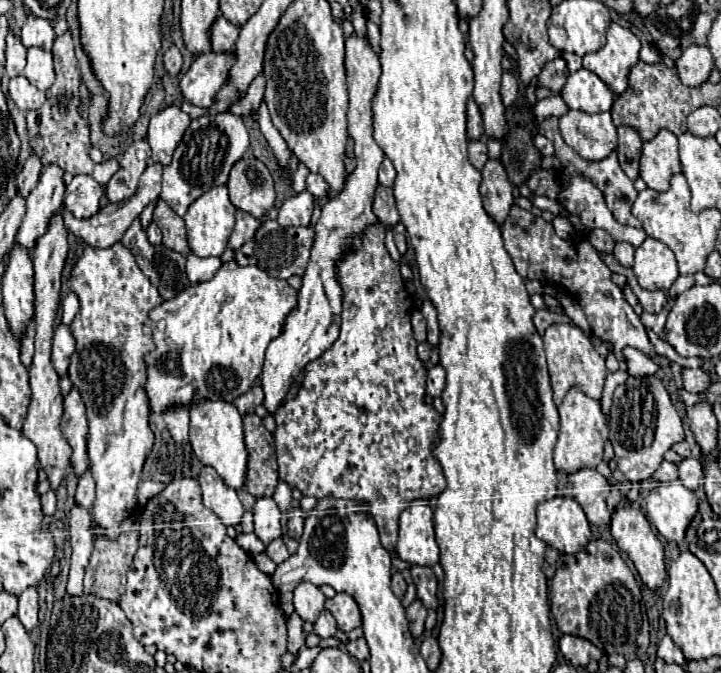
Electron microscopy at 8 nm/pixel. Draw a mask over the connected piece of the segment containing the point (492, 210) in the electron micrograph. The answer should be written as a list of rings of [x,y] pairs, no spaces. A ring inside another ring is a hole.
[[[489,159],[481,175],[483,175],[481,197],[485,211],[499,227],[503,227],[503,221],[507,219],[507,213],[511,211],[513,205],[513,185],[507,179],[507,173],[499,161]]]

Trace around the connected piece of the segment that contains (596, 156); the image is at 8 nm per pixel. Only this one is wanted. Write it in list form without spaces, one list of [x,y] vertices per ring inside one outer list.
[[[567,111],[559,117],[561,137],[583,159],[601,161],[617,147],[617,131],[611,121],[611,113],[583,113]]]

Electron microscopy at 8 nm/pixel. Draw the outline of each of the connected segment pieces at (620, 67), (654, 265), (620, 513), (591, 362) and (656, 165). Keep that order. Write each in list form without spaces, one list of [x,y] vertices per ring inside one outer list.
[[[611,23],[605,47],[595,53],[587,53],[583,57],[583,67],[593,71],[617,97],[627,89],[627,75],[639,61],[639,49],[641,41],[631,29]]]
[[[647,237],[643,245],[637,247],[633,271],[637,275],[639,285],[649,291],[667,291],[679,277],[673,251],[653,237]]]
[[[633,505],[617,509],[611,517],[611,535],[617,541],[619,549],[623,549],[629,555],[629,559],[633,561],[635,569],[639,571],[643,583],[649,589],[659,589],[665,581],[665,575],[667,575],[665,573],[665,561],[663,561],[663,543],[661,543],[657,531],[647,521],[647,517],[641,513],[641,509],[633,507]]]
[[[555,323],[545,331],[543,343],[545,343],[545,355],[547,355],[555,405],[561,405],[565,393],[575,385],[579,385],[593,399],[601,397],[605,375],[607,375],[605,359],[595,351],[595,347],[591,345],[591,339],[579,327],[571,323]]]
[[[661,129],[651,141],[643,143],[641,151],[641,177],[647,187],[655,191],[667,191],[671,175],[681,173],[677,137]]]

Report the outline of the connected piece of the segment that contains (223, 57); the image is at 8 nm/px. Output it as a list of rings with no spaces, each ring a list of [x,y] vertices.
[[[233,53],[199,55],[191,63],[189,71],[181,75],[179,89],[183,93],[183,99],[197,107],[209,107],[213,103],[215,93],[225,83],[233,63],[235,63]]]

